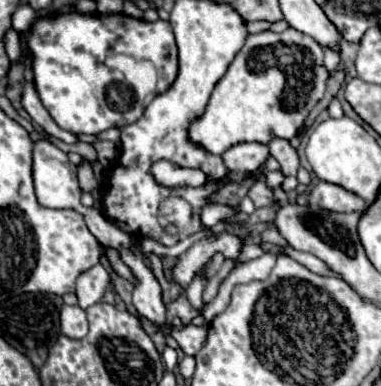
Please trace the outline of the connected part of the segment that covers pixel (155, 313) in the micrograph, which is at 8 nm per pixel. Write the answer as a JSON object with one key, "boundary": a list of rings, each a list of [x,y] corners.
{"boundary":[[[137,248],[121,250],[121,260],[131,268],[137,284],[133,290],[133,304],[141,316],[147,320],[165,326],[165,304],[161,286],[153,274],[153,270],[143,262],[143,256]]]}

